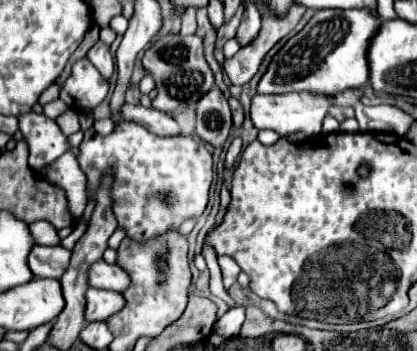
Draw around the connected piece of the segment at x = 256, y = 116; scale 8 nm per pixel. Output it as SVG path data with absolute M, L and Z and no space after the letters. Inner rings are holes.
M347 91L347 95L337 95L335 99L319 99L315 95L303 95L303 93L285 93L285 95L255 95L251 99L251 123L257 129L271 129L275 133L289 135L295 131L303 131L307 137L319 135L323 117L327 115L327 109L331 103L337 105L357 105L361 97L361 91Z

